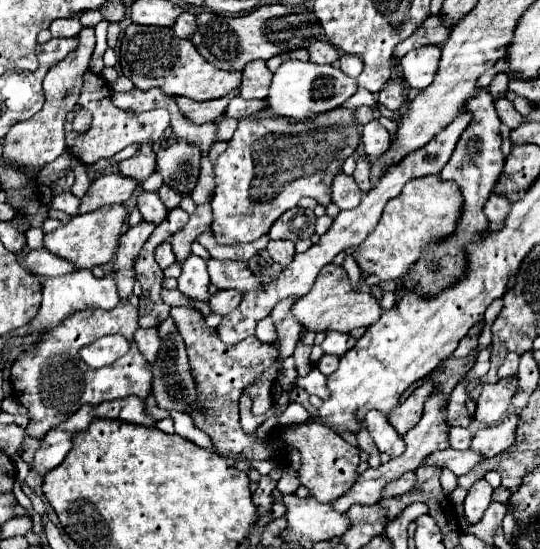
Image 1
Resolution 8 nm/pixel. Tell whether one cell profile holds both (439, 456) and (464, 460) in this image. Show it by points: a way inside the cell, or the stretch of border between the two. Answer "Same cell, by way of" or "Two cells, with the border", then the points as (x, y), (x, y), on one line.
Same cell, by way of (459, 456)

